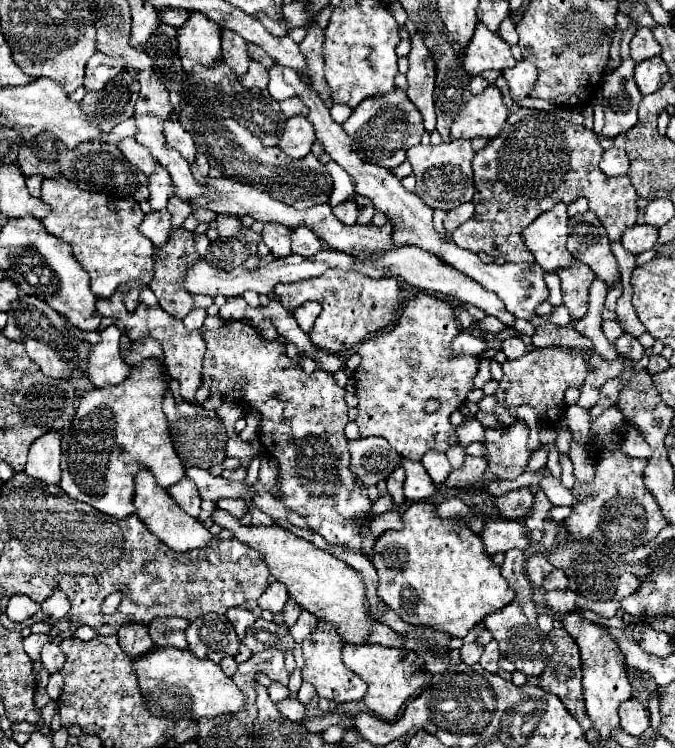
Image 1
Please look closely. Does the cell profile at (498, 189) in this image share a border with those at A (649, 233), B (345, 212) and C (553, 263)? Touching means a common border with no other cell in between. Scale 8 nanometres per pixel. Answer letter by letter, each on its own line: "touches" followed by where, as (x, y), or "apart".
A: touches (626, 230)
B: apart
C: touches (531, 223)

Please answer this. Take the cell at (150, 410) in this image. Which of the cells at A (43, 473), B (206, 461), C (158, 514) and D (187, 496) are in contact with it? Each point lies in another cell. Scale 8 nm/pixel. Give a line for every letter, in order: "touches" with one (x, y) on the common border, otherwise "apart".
A: touches (60, 460)
B: touches (169, 430)
C: touches (134, 485)
D: touches (176, 482)

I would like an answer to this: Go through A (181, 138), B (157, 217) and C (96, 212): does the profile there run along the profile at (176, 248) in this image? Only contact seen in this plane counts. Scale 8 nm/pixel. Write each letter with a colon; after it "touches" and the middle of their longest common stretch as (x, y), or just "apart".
A: apart
B: touches (167, 241)
C: touches (154, 267)

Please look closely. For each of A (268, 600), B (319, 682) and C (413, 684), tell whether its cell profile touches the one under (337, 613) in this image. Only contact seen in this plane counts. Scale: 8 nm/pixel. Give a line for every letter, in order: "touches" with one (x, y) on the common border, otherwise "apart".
A: touches (284, 585)
B: touches (335, 628)
C: touches (356, 644)

